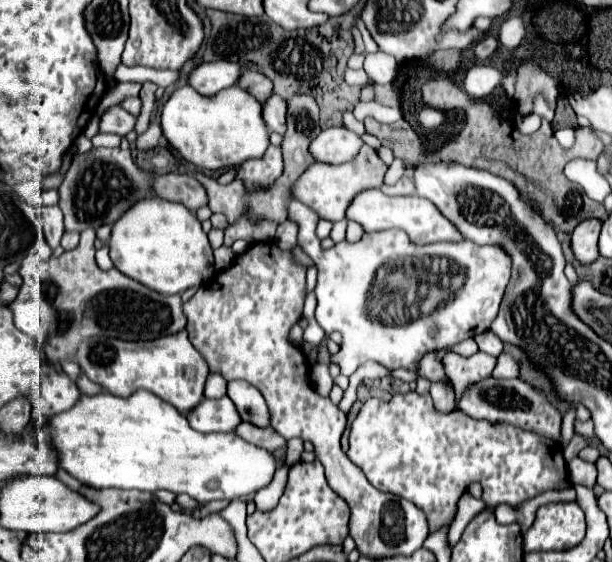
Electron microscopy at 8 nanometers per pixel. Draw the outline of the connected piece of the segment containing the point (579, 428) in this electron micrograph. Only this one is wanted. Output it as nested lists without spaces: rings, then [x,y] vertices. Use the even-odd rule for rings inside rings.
[[[575,419],[574,431],[575,433],[582,435],[589,440],[594,440],[596,438],[594,433],[594,424],[591,419],[585,422],[580,422],[579,420]]]

